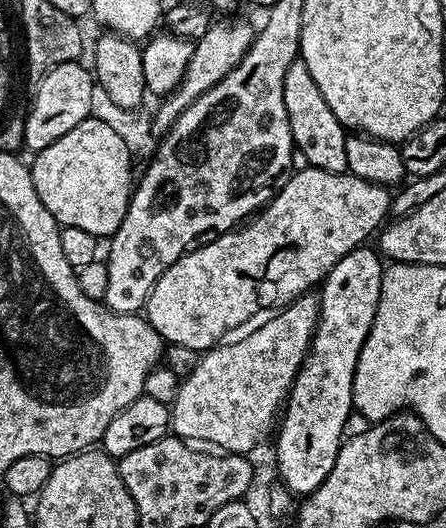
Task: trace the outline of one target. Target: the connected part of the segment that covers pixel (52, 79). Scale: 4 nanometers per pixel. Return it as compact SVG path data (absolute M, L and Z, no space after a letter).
M79 61L61 63L53 67L49 72L42 74L39 86L35 89L35 98L27 109L27 122L25 123L25 135L23 144L37 150L49 147L49 143L57 143L61 135L66 135L77 127L86 117L92 116L91 104L97 97L97 82L92 70L83 66Z

